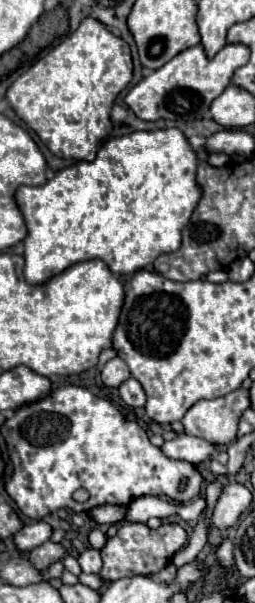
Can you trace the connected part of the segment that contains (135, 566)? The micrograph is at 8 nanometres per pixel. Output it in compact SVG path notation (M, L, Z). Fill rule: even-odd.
M124 522L118 528L118 534L114 538L108 538L106 546L100 550L104 566L102 566L98 576L106 584L110 584L114 580L120 580L126 576L160 572L172 560L172 556L186 546L186 542L188 542L186 530L180 524L162 524L160 528L150 528L148 524Z

